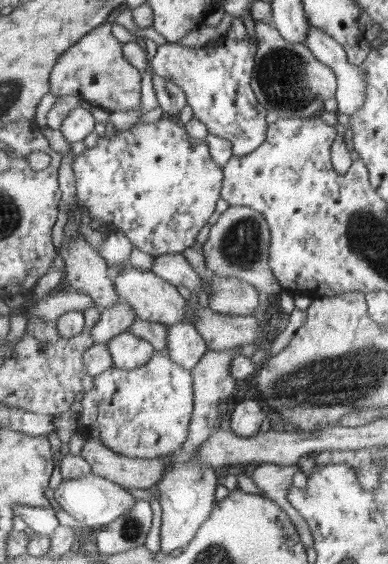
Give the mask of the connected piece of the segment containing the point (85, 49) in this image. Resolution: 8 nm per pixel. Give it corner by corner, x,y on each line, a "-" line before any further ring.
109,23
97,27
82,37
59,58
51,74
51,93
59,96
79,96
103,110
120,112
137,110
141,105
142,72
124,55
124,43
114,36

